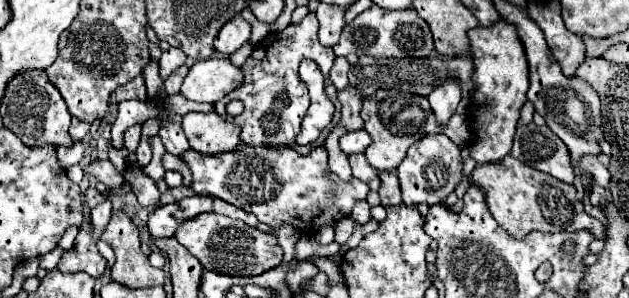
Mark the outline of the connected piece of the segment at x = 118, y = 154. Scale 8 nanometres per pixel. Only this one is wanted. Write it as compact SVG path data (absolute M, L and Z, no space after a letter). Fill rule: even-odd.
M109 143L109 159L115 163L115 167L123 173L125 169L125 163L127 163L127 157L129 157L129 151L125 147L121 149L115 149L111 143Z

